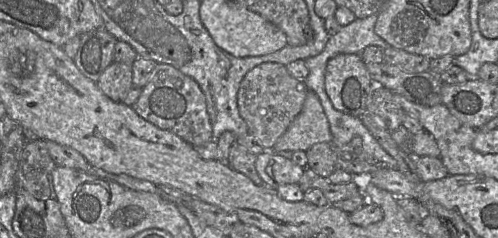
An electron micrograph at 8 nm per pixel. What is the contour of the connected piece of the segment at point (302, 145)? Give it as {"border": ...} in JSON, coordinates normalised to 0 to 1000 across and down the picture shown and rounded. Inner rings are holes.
{"border":[[[618,378],[604,475],[556,588],[550,622],[560,634],[616,634],[635,601],[665,592],[661,508],[645,429],[629,382]]]}

